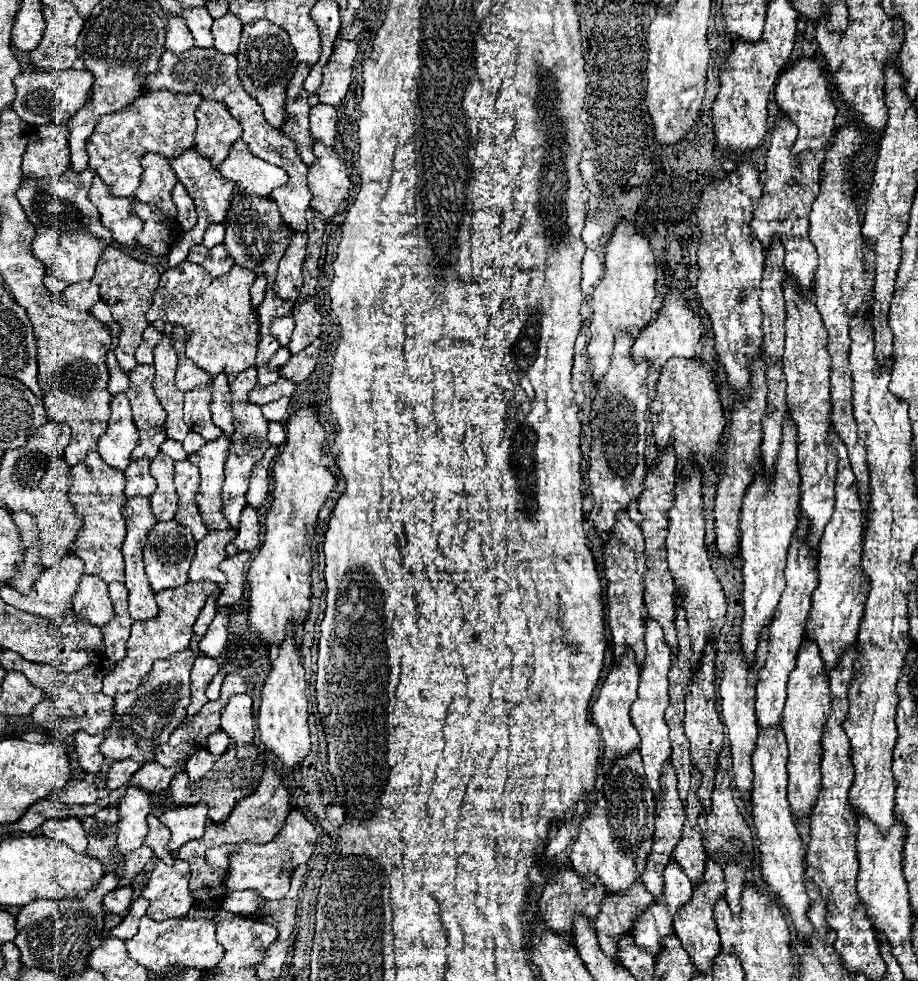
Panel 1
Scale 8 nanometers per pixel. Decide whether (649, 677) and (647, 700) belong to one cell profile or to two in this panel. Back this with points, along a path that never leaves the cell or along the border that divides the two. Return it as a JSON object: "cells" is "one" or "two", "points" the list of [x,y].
{"cells":"one","points":[[647,689]]}

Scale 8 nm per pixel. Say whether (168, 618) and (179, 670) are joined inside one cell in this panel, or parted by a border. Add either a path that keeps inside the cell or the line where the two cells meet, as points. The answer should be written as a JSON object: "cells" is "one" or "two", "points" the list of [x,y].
{"cells":"two","points":[[151,670],[158,660],[169,658],[178,652],[188,649],[193,638],[193,625],[197,619]]}

